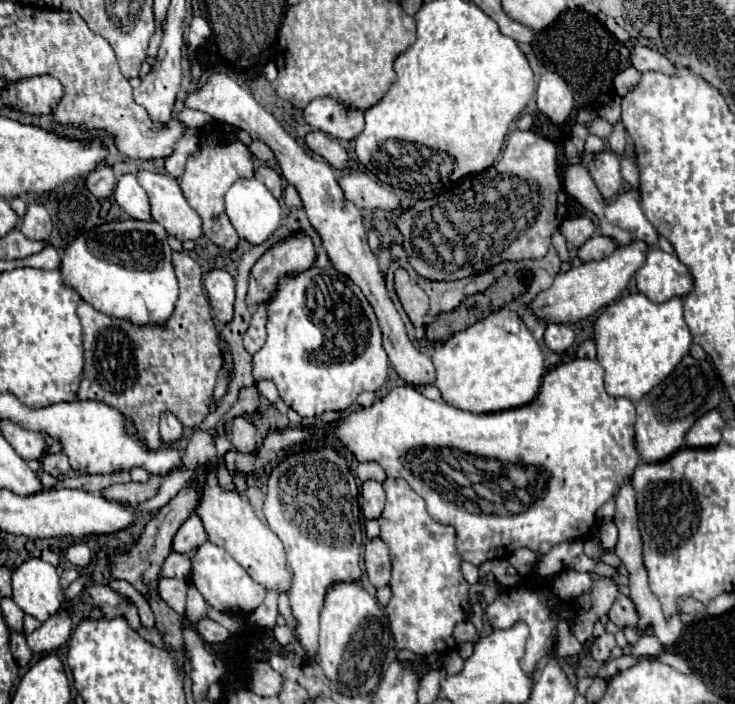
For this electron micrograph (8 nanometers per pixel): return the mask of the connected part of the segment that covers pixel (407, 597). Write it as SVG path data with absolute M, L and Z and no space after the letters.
M386 478L382 484L386 488L386 508L382 510L378 524L380 524L380 538L388 544L392 556L392 600L386 606L390 628L396 640L398 650L410 650L418 656L430 652L450 652L456 642L452 638L452 630L456 622L466 620L470 612L470 598L468 598L468 582L460 572L460 556L456 552L456 536L450 526L442 526L430 518L426 512L424 500L408 486L402 478Z

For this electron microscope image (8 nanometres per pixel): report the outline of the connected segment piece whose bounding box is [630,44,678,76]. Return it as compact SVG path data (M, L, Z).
M640 44L634 46L630 60L632 60L632 66L636 70L640 70L640 72L658 70L658 72L662 72L666 76L676 76L676 72L678 72L678 68L670 60L666 60L666 56L662 56L660 52L654 52L654 50L646 48L646 46L640 46Z

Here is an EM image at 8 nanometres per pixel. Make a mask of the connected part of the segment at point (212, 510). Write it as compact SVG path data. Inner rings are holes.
M214 478L198 484L200 502L194 510L208 534L208 540L216 546L224 546L224 550L260 584L266 584L268 590L276 588L278 592L286 592L290 588L290 570L286 568L286 554L278 536L258 520L248 500L242 500L238 492L224 490Z

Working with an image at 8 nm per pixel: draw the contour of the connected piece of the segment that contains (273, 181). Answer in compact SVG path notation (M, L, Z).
M262 164L262 166L258 166L258 168L254 170L254 178L256 178L258 182L262 182L262 184L272 192L274 198L280 198L280 196L282 196L282 190L284 190L282 178L280 178L272 168L268 168L266 164Z

